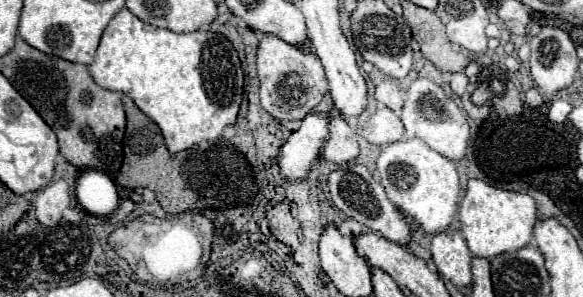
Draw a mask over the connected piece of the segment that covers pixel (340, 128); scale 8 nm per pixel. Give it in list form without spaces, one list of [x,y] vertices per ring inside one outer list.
[[[332,116],[328,124],[328,138],[322,144],[322,154],[334,164],[348,164],[358,156],[356,132],[340,118]]]

